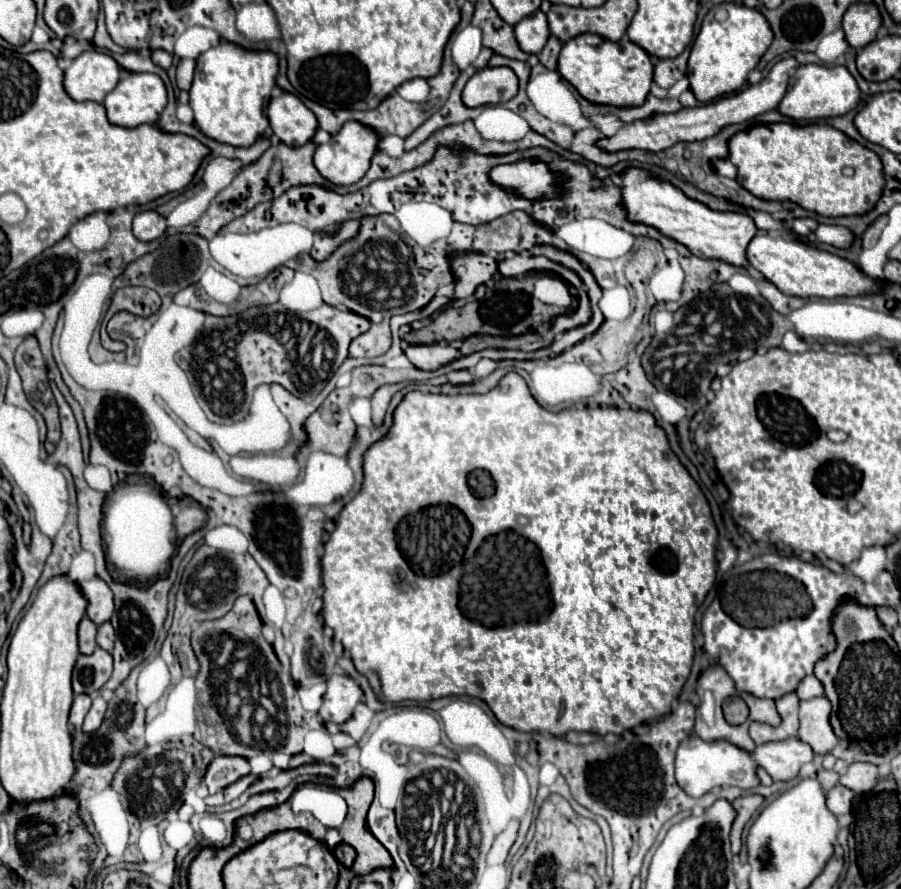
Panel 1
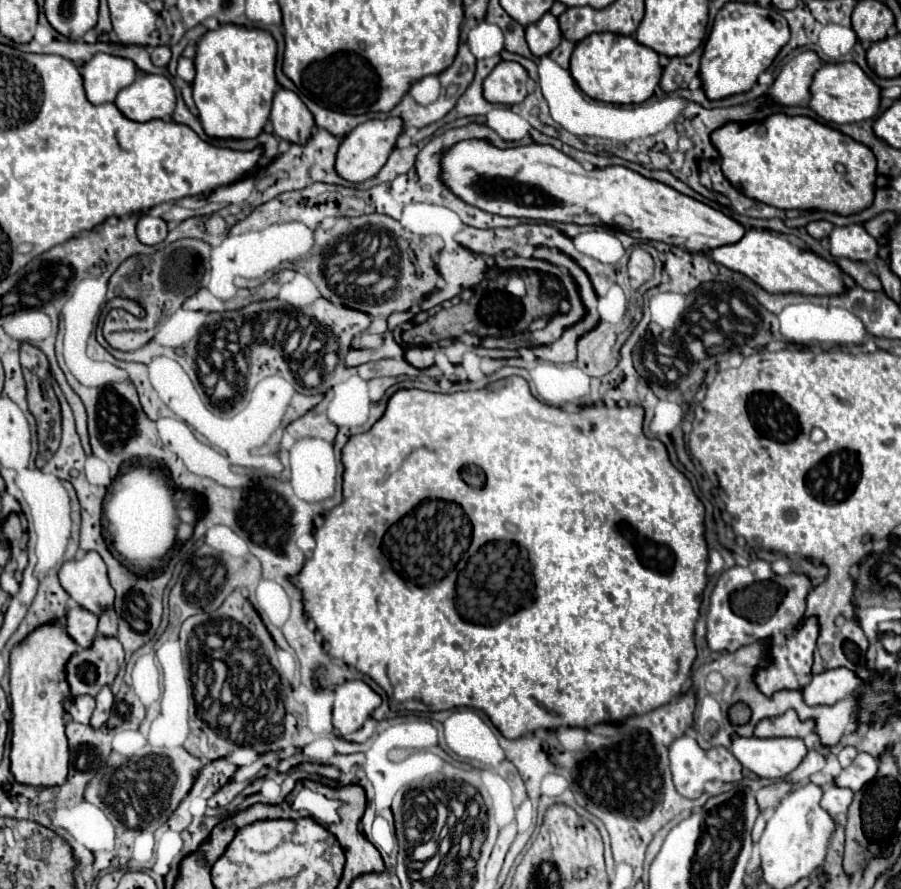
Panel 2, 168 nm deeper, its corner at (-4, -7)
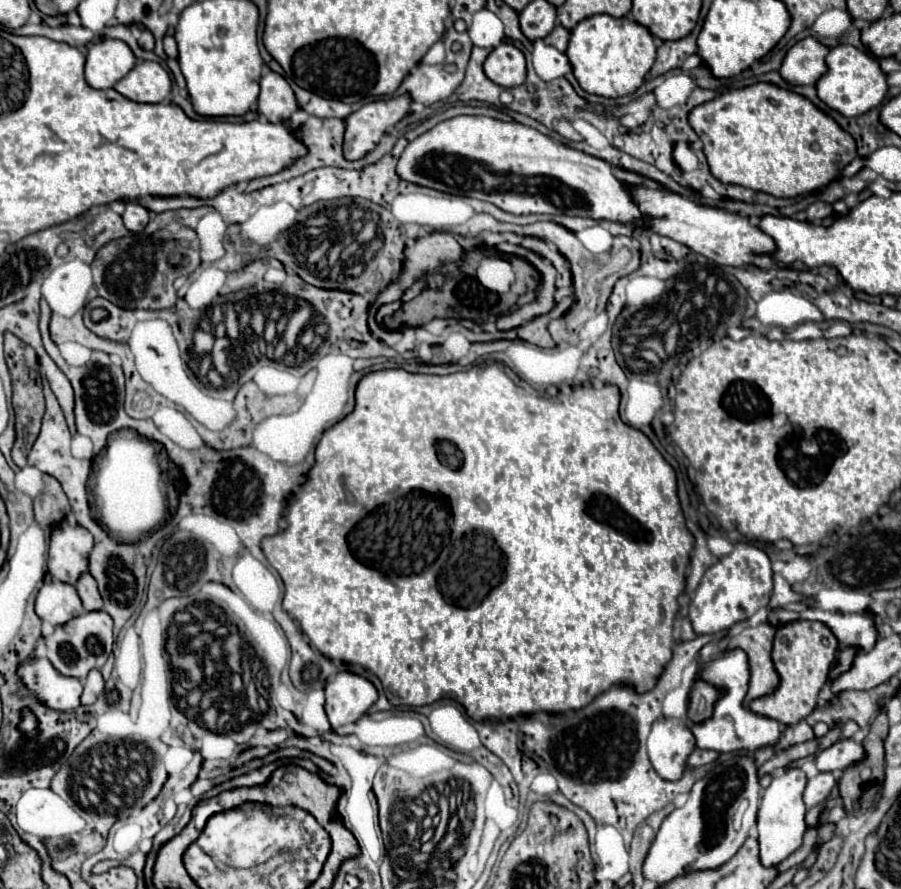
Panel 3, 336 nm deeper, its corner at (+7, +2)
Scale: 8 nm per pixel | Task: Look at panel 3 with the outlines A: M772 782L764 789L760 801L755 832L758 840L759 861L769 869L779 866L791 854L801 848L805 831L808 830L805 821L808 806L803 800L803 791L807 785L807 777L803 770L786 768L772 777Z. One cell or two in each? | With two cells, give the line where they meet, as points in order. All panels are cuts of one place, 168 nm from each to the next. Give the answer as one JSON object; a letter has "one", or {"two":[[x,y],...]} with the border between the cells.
{"A":"one"}

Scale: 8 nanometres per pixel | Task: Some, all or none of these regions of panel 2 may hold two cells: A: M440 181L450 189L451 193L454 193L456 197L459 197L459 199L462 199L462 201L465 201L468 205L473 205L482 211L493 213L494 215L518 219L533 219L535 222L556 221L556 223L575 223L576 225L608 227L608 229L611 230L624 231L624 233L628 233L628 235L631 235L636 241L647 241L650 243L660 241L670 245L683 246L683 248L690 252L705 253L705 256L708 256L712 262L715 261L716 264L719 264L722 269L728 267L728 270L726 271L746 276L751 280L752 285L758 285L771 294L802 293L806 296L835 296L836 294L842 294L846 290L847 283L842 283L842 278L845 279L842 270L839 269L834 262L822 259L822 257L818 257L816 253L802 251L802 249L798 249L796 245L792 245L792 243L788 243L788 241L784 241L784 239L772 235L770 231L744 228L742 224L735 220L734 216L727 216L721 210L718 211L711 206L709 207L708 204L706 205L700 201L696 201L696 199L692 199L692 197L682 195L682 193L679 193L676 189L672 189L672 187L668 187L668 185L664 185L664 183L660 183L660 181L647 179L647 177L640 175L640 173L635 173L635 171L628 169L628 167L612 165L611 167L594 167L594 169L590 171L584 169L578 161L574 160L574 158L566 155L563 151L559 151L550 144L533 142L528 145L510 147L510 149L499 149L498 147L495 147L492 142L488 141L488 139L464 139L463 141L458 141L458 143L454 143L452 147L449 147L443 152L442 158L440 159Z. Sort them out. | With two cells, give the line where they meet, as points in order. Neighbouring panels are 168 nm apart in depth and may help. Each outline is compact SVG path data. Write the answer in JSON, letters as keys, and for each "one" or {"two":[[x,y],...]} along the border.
{"A":{"two":[[747,229],[738,240],[708,248],[704,252]]}}

